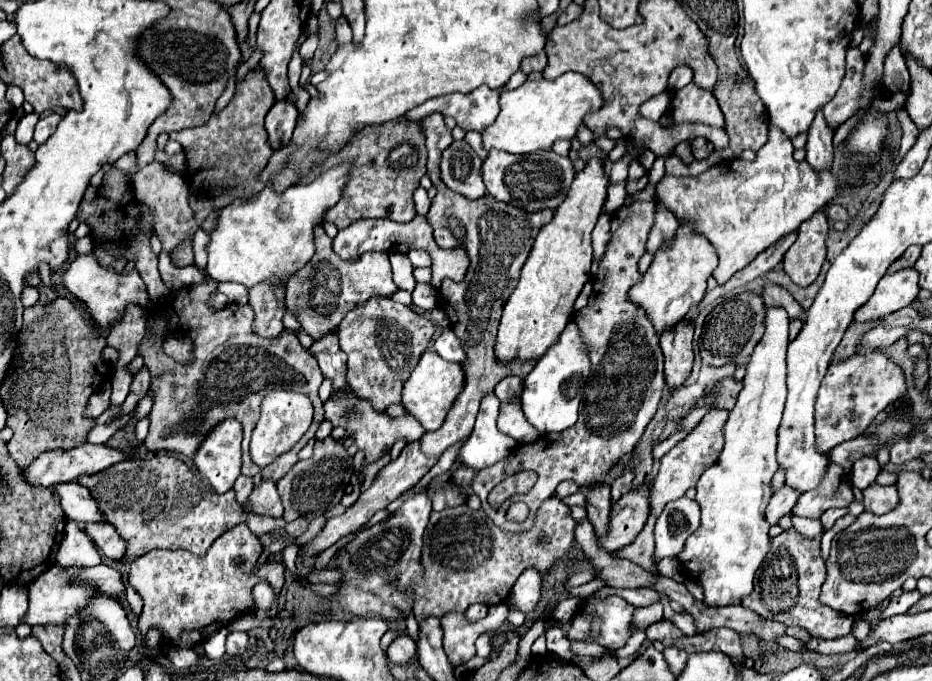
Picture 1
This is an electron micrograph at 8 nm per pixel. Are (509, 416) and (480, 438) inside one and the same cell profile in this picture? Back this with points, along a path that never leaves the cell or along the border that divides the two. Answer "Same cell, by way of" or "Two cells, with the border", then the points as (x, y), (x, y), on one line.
Two cells, with the border (501, 403), (497, 427), (499, 427), (501, 431), (504, 431), (504, 434), (508, 434), (508, 436), (514, 438), (517, 441), (517, 443)

